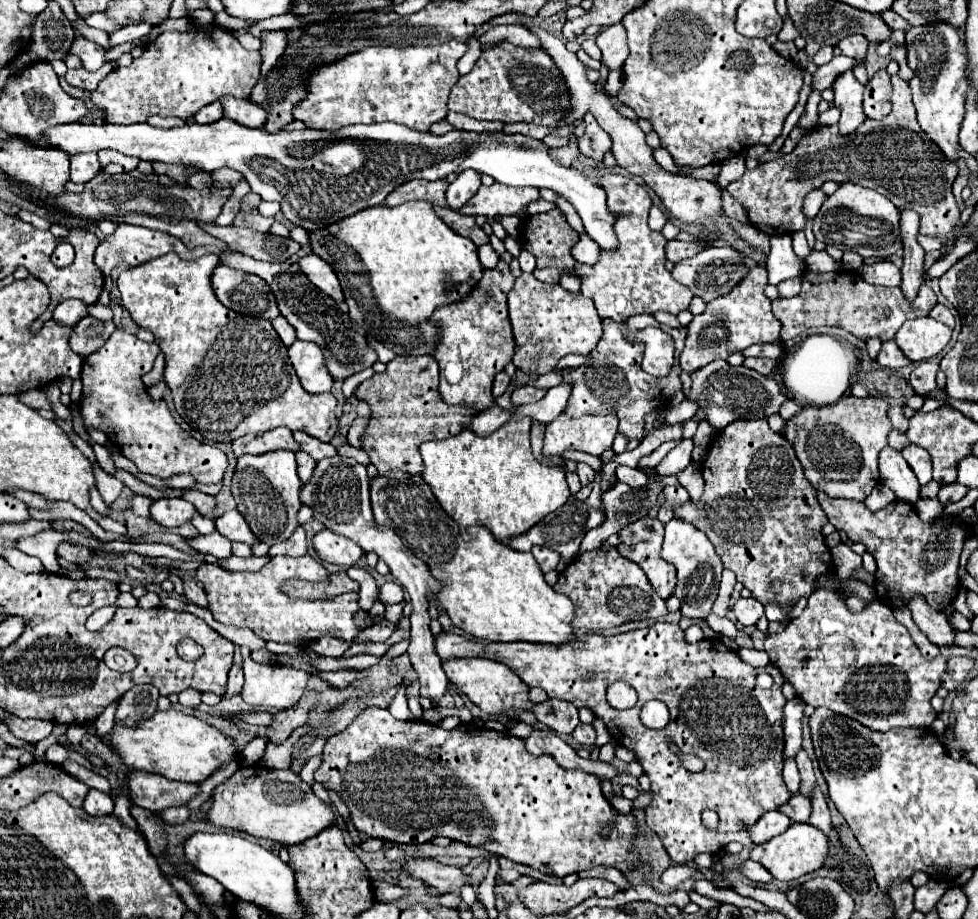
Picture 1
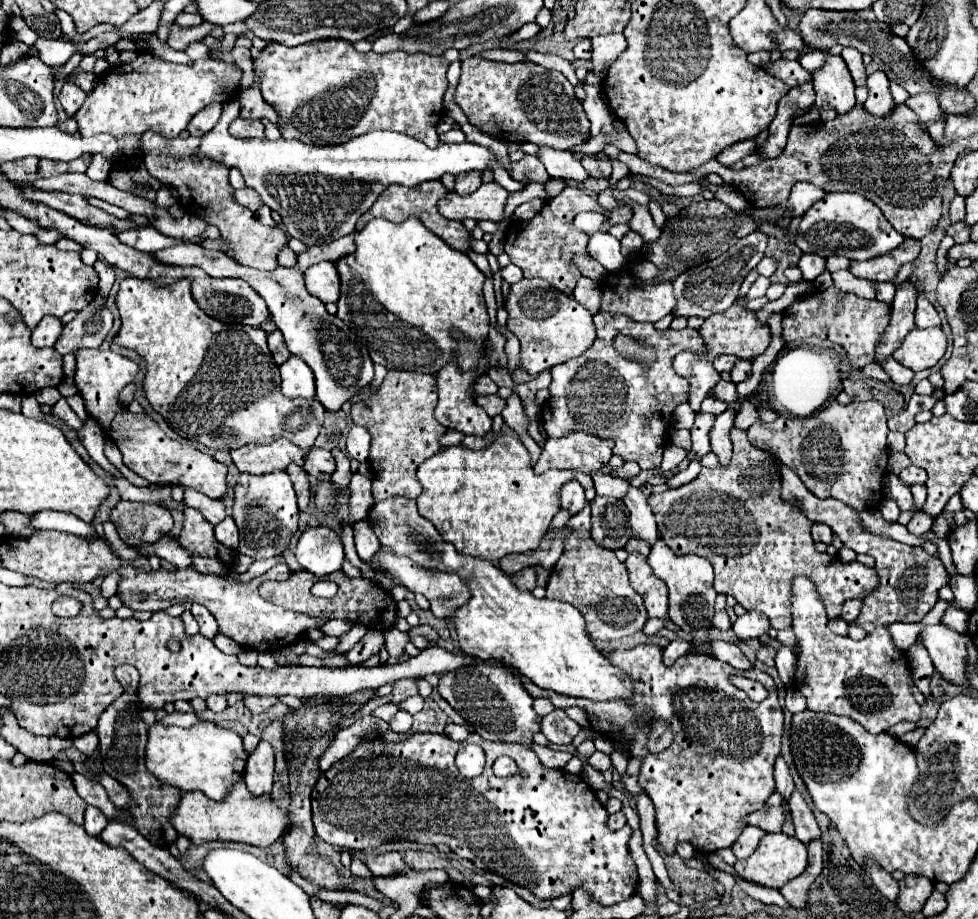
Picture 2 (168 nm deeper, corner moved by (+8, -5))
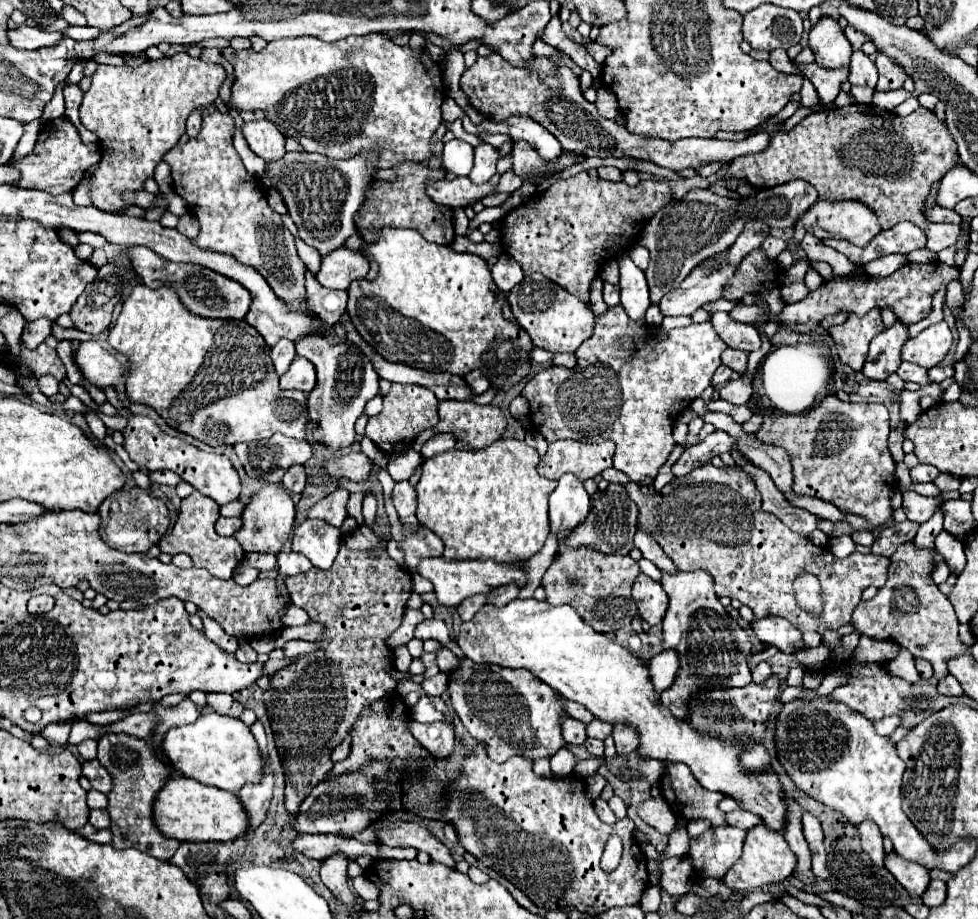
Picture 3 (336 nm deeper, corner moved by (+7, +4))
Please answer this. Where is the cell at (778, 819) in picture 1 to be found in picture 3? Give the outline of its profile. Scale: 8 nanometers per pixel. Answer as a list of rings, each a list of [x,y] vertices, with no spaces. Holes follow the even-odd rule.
[[[710,827],[702,835],[690,839],[688,857],[692,859],[694,879],[718,879],[726,875],[726,871],[740,859],[742,855],[742,843],[744,843],[746,831],[740,831],[738,827]]]

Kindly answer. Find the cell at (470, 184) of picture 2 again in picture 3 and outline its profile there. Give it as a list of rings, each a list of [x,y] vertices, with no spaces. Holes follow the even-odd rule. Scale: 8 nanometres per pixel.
[[[480,143],[476,147],[476,159],[474,159],[474,167],[470,171],[470,179],[474,183],[486,183],[494,173],[496,173],[496,163],[500,161],[500,151],[488,143]]]

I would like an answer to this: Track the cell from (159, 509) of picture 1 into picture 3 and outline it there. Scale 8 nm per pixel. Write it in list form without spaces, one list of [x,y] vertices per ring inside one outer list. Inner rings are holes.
[[[132,489],[132,491],[118,491],[104,499],[98,509],[100,515],[100,535],[102,539],[124,553],[146,553],[152,545],[156,545],[162,535],[168,531],[170,513],[162,499],[152,497],[148,491]]]

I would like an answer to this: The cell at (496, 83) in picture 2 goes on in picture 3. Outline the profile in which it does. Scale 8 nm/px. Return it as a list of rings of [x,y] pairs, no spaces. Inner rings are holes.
[[[492,53],[488,57],[478,57],[474,67],[466,69],[460,79],[462,91],[468,95],[474,109],[478,109],[486,119],[504,121],[510,115],[528,115],[536,119],[544,129],[548,129],[564,149],[574,151],[584,157],[632,157],[640,161],[650,161],[666,169],[686,169],[700,167],[712,161],[732,161],[742,155],[758,153],[766,149],[770,133],[756,133],[744,141],[718,141],[718,139],[678,139],[664,141],[644,135],[632,135],[616,121],[602,117],[596,105],[588,103],[580,91],[578,79],[572,75],[570,67],[558,67],[552,59],[536,57],[528,69],[512,67],[506,59]]]

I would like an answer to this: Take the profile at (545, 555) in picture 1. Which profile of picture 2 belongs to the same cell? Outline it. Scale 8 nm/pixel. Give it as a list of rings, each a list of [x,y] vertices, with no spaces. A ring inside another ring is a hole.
[[[525,566],[523,570],[519,570],[515,576],[515,584],[519,584],[519,588],[527,588],[533,590],[537,584],[537,574],[535,574],[535,566]]]

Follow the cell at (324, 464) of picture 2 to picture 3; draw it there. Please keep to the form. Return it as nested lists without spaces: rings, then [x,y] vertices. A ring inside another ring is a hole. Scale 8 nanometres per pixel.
[[[350,453],[340,459],[332,459],[324,465],[324,471],[332,477],[346,477],[350,481],[362,483],[372,473],[372,461],[364,453]]]

